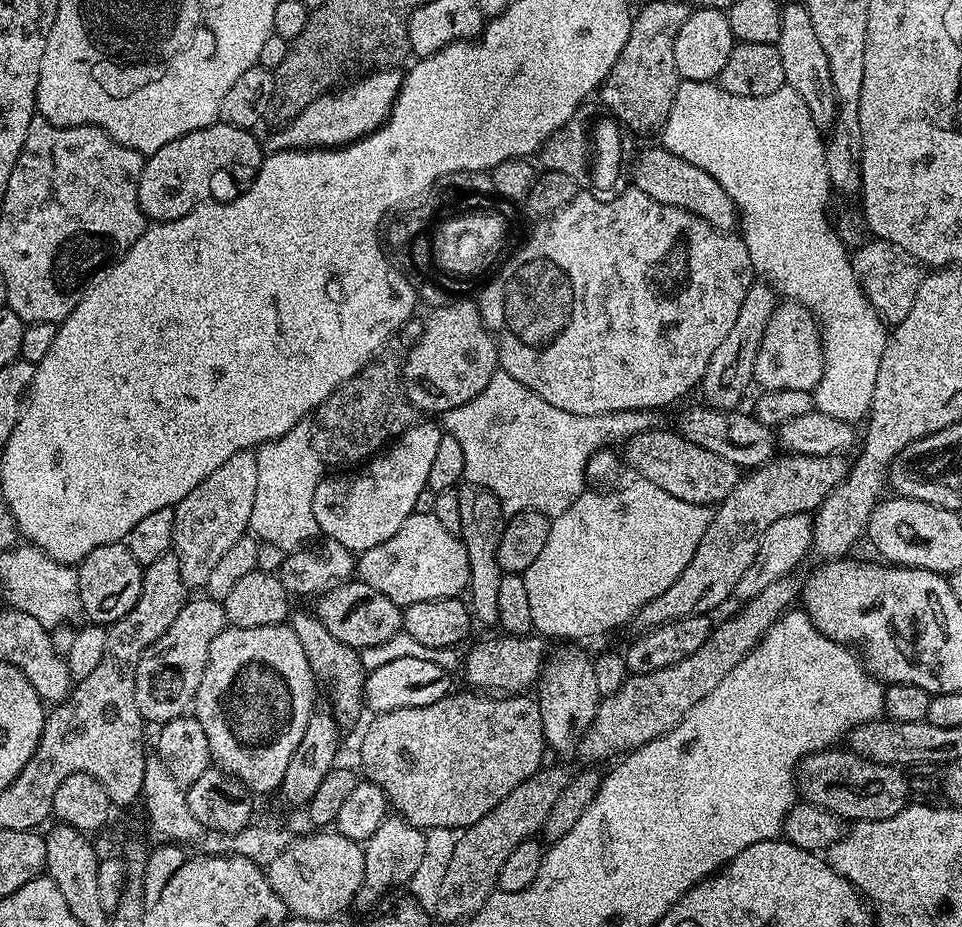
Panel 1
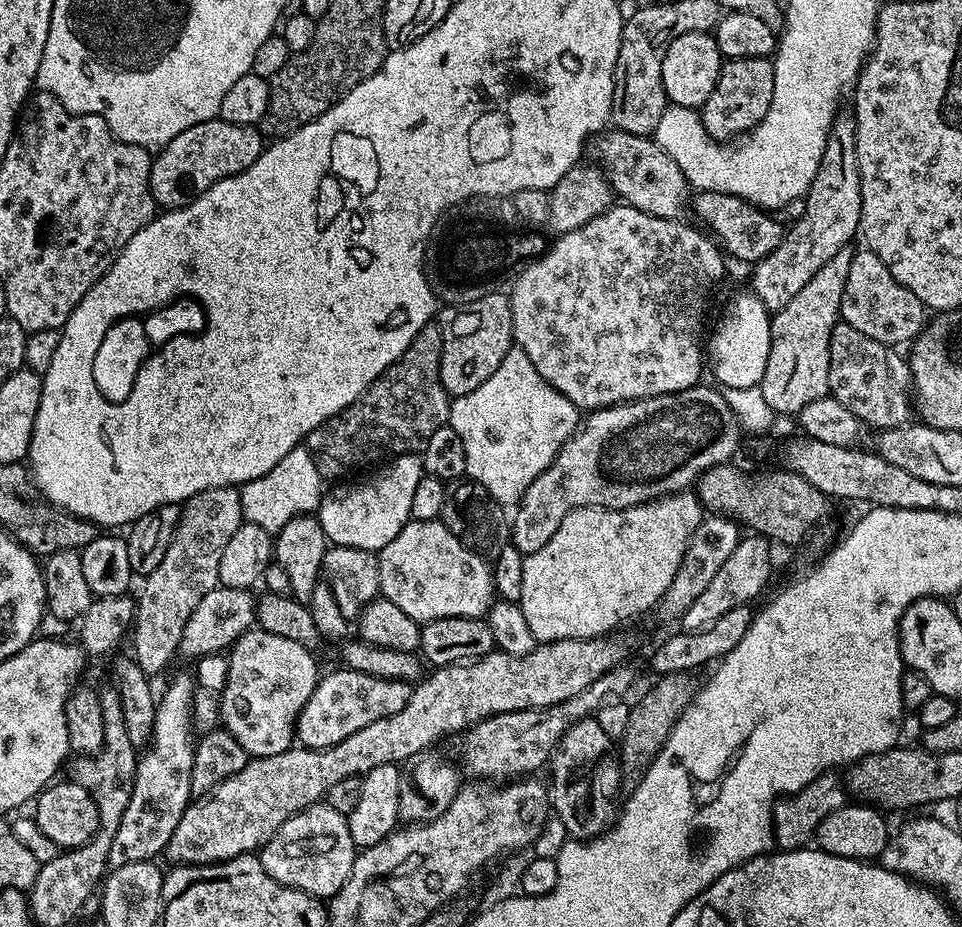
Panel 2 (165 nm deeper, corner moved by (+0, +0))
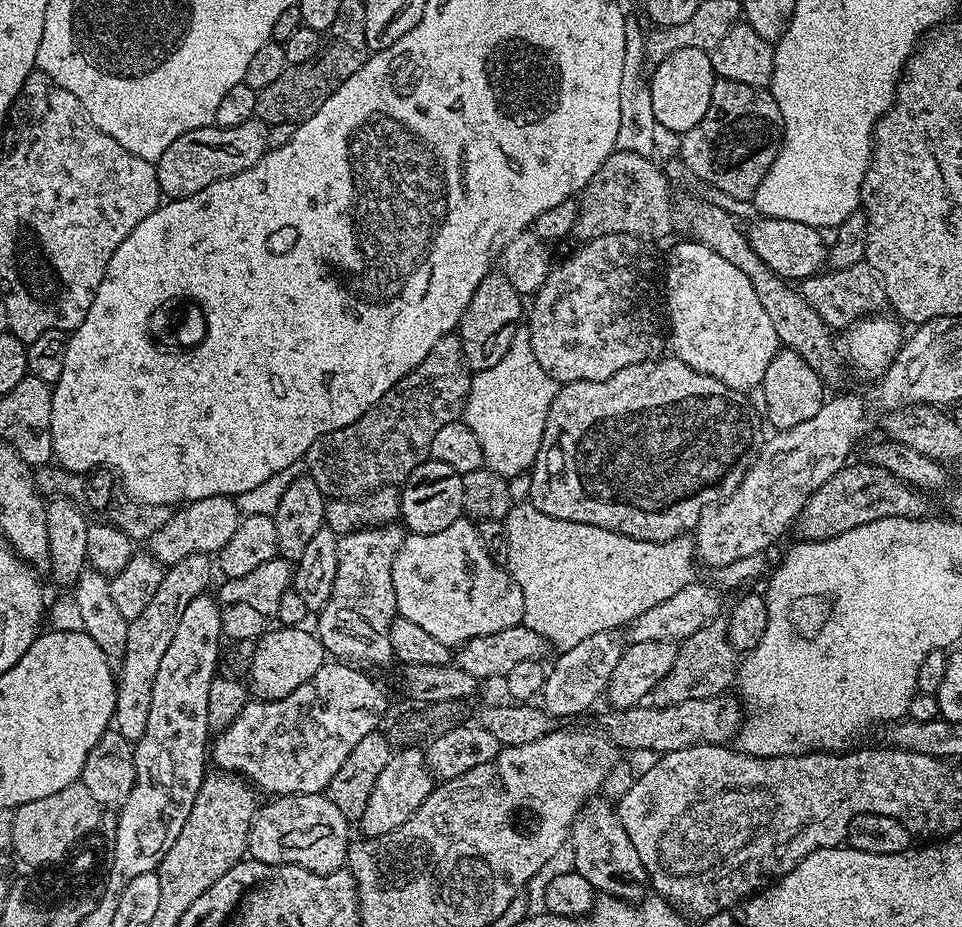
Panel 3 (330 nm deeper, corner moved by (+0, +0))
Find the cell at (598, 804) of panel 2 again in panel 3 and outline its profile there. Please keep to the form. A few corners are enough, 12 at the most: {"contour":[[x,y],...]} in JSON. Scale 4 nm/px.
{"contour":[[580,809],[574,870],[597,893],[639,904],[648,872],[617,809]]}

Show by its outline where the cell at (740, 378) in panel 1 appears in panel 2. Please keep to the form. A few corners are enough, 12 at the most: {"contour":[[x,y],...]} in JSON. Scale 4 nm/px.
{"contour":[[856,117],[832,121],[804,213],[751,265],[775,314],[860,231]]}

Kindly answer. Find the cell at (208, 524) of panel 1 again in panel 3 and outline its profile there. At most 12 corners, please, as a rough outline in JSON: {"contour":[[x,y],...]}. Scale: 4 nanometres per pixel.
{"contour":[[182,558],[129,623],[115,731],[146,734],[158,662],[213,561]]}

